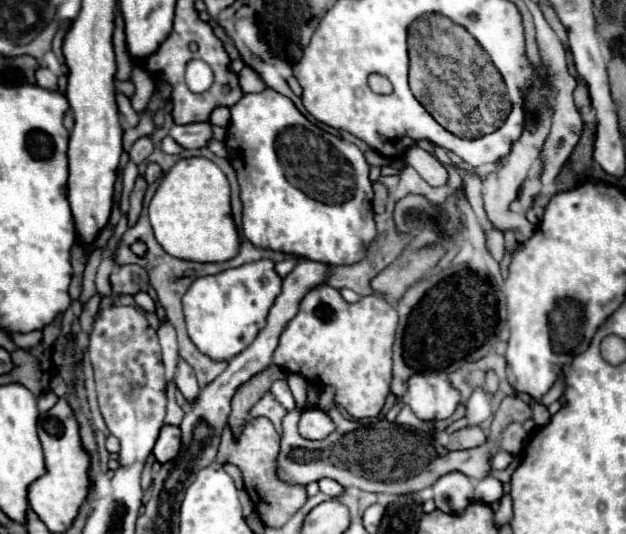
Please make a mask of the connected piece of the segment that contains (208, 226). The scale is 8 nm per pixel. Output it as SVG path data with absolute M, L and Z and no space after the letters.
M203 156L181 158L165 172L149 204L149 220L161 248L183 260L225 262L239 252L239 236L231 218L231 188L223 170Z

